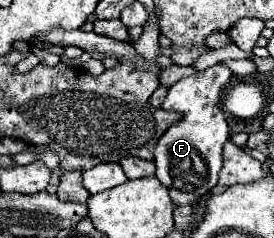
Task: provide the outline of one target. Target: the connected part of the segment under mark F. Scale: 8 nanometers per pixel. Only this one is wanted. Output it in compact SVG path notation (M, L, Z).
M216 64L194 72L192 76L182 78L172 88L168 88L162 108L182 114L182 120L172 124L158 140L154 148L154 164L156 178L168 188L174 204L192 204L216 186L218 170L222 168L222 146L230 138L226 114L218 104L230 78L230 68Z

